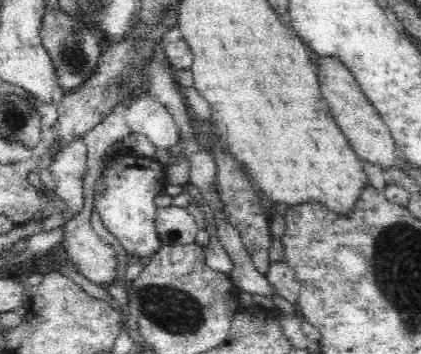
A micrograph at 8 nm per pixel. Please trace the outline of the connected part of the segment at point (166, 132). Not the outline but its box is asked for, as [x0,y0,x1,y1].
[125,93,180,165]

